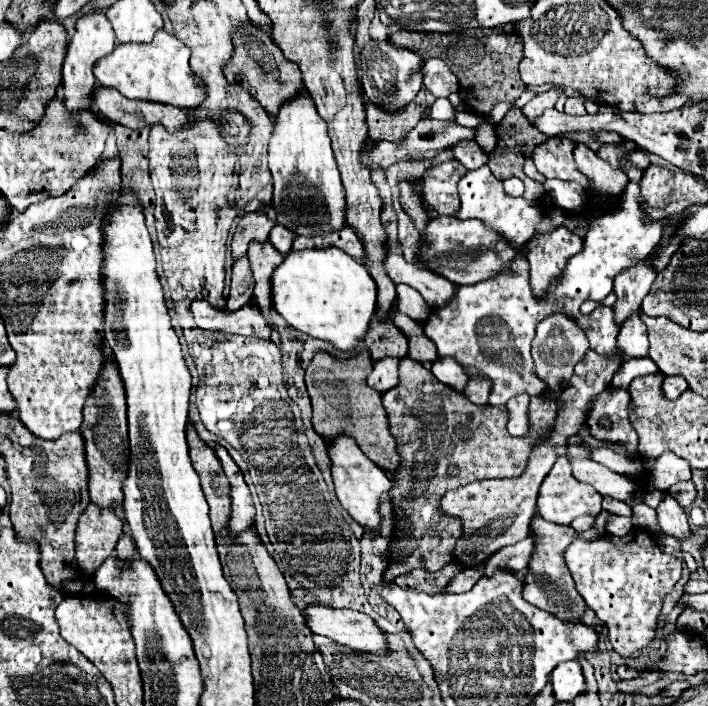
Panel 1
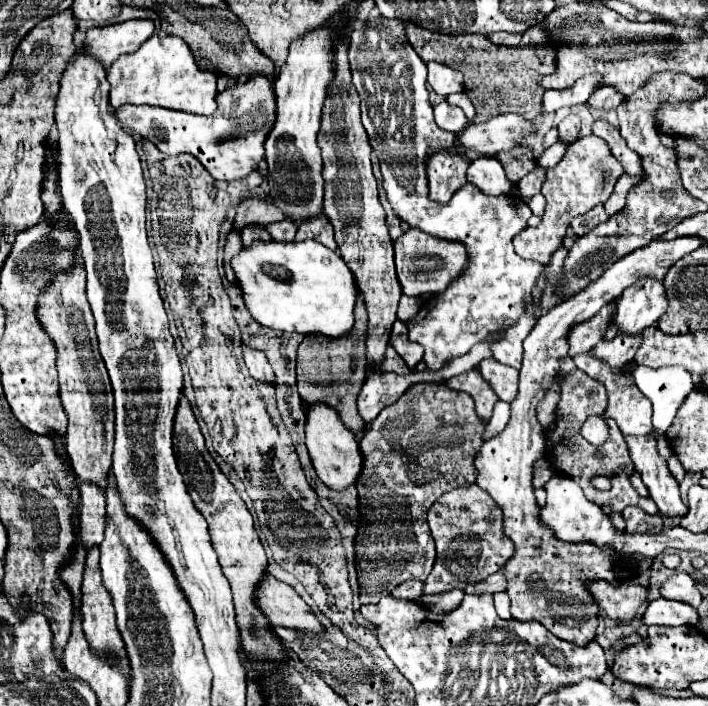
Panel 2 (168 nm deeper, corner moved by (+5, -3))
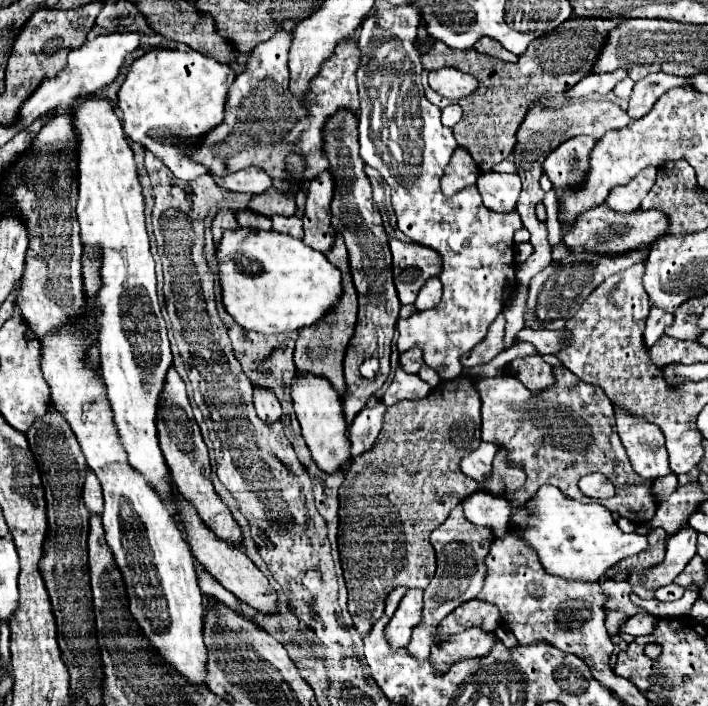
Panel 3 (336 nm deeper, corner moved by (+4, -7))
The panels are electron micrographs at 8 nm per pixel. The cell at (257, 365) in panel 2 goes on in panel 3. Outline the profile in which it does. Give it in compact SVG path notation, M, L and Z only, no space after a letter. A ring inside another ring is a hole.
M255 387L253 389L253 399L255 399L255 409L257 409L257 417L263 423L277 423L281 419L281 405L275 397L273 391L263 389L263 387Z

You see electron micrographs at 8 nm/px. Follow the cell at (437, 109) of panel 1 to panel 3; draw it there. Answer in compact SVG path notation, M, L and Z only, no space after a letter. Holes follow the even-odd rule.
M449 105L443 109L443 125L447 127L453 127L459 119L461 119L461 107L459 105Z

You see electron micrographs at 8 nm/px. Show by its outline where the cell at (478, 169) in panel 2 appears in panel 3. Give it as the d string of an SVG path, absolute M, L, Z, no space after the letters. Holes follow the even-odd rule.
M495 171L481 173L477 179L477 187L487 209L497 213L515 211L515 205L521 193L519 175L507 175L507 173L495 173Z

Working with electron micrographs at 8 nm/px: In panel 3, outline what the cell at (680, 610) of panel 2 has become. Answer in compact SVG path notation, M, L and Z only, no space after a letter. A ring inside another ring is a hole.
M649 613L633 615L633 617L629 617L629 619L619 627L619 631L621 631L621 633L629 633L629 635L633 635L633 637L647 635L647 633L655 627L655 619L657 619L657 617L653 617L653 615L649 615Z

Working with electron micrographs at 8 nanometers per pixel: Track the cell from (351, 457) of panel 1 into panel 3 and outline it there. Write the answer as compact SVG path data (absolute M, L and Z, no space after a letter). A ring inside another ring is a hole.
M297 373L293 385L291 385L291 397L295 403L295 413L303 429L303 439L307 447L311 449L313 461L317 463L319 469L333 473L341 469L341 465L349 459L349 439L347 439L347 427L343 419L343 405L341 397L333 389L333 385L319 377L319 375L307 375L307 373Z

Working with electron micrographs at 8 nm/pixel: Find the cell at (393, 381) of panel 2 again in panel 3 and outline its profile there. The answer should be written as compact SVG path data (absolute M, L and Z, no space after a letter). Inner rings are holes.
M381 401L369 403L349 427L349 443L351 443L351 459L369 451L375 445L375 439L381 431L381 417L387 407Z

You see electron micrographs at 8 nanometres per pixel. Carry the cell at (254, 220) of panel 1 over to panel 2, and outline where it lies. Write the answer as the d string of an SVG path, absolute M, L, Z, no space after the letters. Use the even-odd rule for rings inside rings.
M250 197L250 199L244 199L238 205L238 213L236 213L236 219L234 219L234 229L242 231L248 225L266 227L266 225L270 225L274 221L282 221L282 219L284 219L284 215L282 215L282 211L278 211L278 207L274 207L272 203L266 203L262 199Z

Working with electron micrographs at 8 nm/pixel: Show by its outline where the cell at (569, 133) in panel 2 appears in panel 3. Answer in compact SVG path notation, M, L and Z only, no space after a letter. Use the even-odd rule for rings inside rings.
M575 137L563 143L563 147L557 147L543 163L543 171L553 183L553 189L557 193L557 201L565 193L571 193L581 187L583 179L587 177L589 157L595 147L595 139L591 137Z

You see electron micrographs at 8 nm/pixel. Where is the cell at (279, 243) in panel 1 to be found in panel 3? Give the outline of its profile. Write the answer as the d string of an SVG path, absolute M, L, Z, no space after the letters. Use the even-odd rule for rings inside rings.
M273 215L271 217L273 221L273 231L279 231L279 233L287 233L291 237L297 237L297 239L303 239L303 225L301 225L301 219L299 217L283 217L283 215Z

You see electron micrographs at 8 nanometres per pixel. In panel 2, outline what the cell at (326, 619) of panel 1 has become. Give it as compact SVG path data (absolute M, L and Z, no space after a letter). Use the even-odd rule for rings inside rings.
M268 575L258 587L258 607L266 611L272 625L282 625L286 629L320 635L324 631L322 623L304 603L304 599L286 583Z

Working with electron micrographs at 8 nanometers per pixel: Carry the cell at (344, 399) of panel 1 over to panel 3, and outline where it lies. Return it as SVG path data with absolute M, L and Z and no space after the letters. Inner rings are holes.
M337 233L335 235L335 243L331 247L331 251L325 253L325 257L341 271L341 285L343 285L343 293L339 297L339 303L335 307L331 307L323 319L319 319L317 323L313 323L311 327L303 327L303 331L299 333L297 345L295 345L295 367L299 371L307 371L313 375L323 375L331 381L331 385L337 389L337 393L343 395L345 391L345 381L343 381L343 357L345 357L345 349L347 343L351 341L353 329L355 329L355 319L357 319L357 291L353 287L353 277L349 271L349 255L347 255L347 247L343 243L343 237Z

